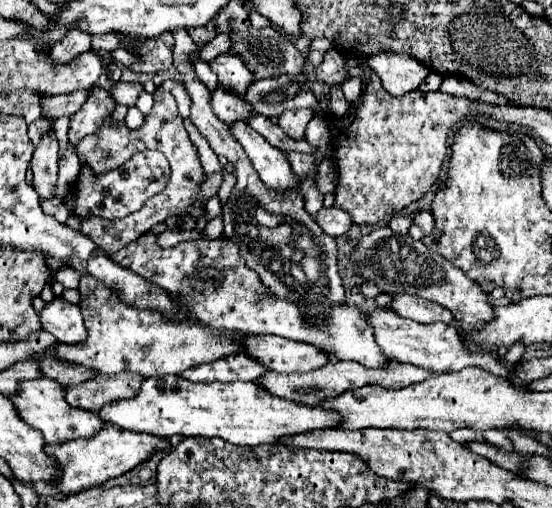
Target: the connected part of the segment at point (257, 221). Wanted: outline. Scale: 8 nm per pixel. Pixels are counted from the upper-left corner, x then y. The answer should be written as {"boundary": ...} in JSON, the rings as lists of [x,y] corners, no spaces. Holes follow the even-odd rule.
{"boundary":[[[185,30],[173,32],[173,38],[175,38],[175,50],[173,50],[175,66],[179,74],[183,74],[185,90],[193,100],[191,122],[209,140],[213,152],[217,156],[225,156],[229,164],[235,166],[237,184],[233,186],[233,192],[221,210],[223,234],[241,248],[245,264],[261,276],[261,282],[273,292],[273,296],[297,304],[303,320],[309,326],[317,328],[323,326],[329,320],[333,308],[345,304],[341,276],[337,272],[335,238],[321,232],[321,228],[315,224],[315,218],[303,208],[303,198],[299,190],[291,188],[285,192],[277,192],[261,182],[249,158],[245,156],[243,148],[237,144],[237,140],[233,140],[227,126],[209,108],[209,90],[205,88],[205,84],[201,84],[195,78],[193,72],[193,62],[197,52],[195,42]],[[279,218],[281,226],[277,226]]]}

